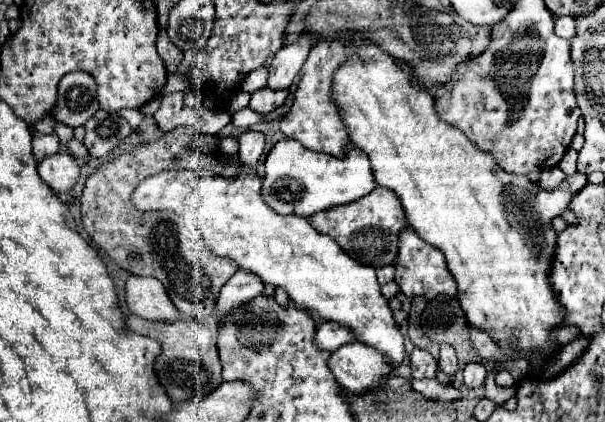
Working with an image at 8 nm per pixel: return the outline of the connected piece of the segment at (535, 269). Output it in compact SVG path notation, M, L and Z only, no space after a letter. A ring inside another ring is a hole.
M303 32L297 42L283 46L271 58L267 86L273 90L288 89L305 64L309 50L321 40L339 40L343 46L355 46L355 50L347 54L345 64L333 74L331 98L339 108L339 116L347 126L351 142L369 154L377 184L393 190L401 198L409 226L419 238L445 254L447 268L457 282L457 298L465 310L467 322L487 332L509 356L515 352L531 356L551 356L559 352L561 344L551 340L551 334L563 324L565 308L557 302L553 284L549 284L549 268L553 262L553 250L557 248L557 232L551 228L551 220L569 210L573 194L587 184L587 176L577 172L565 178L555 190L543 190L529 182L529 178L507 174L497 162L493 162L491 154L473 146L461 130L441 120L435 112L435 98L425 88L415 86L413 74L407 72L397 58L381 50L381 46L375 46L371 38L365 38L365 34L341 32L335 36L317 36Z

